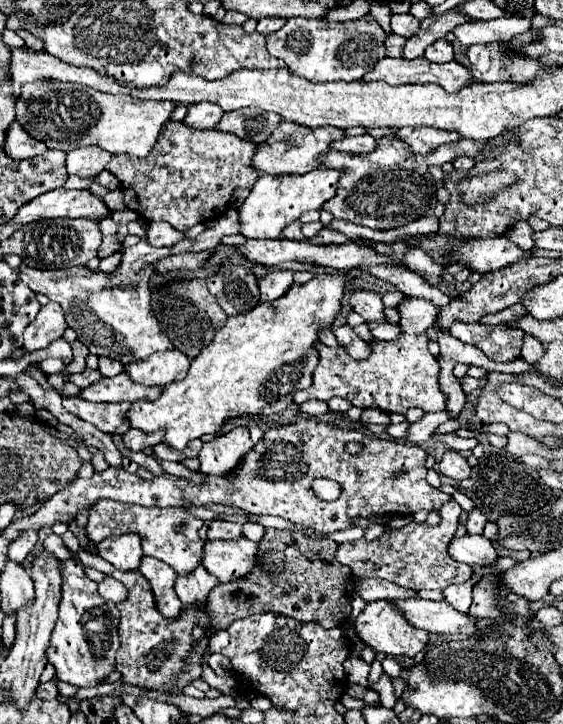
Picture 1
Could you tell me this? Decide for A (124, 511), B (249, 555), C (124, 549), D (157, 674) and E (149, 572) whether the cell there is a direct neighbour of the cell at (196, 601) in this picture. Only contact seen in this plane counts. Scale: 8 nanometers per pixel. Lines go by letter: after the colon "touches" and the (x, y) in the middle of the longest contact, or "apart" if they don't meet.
A: touches (190, 573)
B: touches (210, 573)
C: apart
D: touches (192, 609)
E: touches (176, 593)

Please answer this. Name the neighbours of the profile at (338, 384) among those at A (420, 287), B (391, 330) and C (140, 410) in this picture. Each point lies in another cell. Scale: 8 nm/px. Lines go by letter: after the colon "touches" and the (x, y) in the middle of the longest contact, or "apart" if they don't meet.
A: touches (425, 298)
B: touches (391, 339)
C: touches (311, 372)

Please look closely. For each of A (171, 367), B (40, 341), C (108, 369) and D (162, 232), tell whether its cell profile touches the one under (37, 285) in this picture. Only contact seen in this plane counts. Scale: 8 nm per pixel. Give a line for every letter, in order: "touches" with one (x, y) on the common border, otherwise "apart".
A: touches (148, 357)
B: touches (61, 311)
C: touches (112, 359)
D: touches (156, 246)

